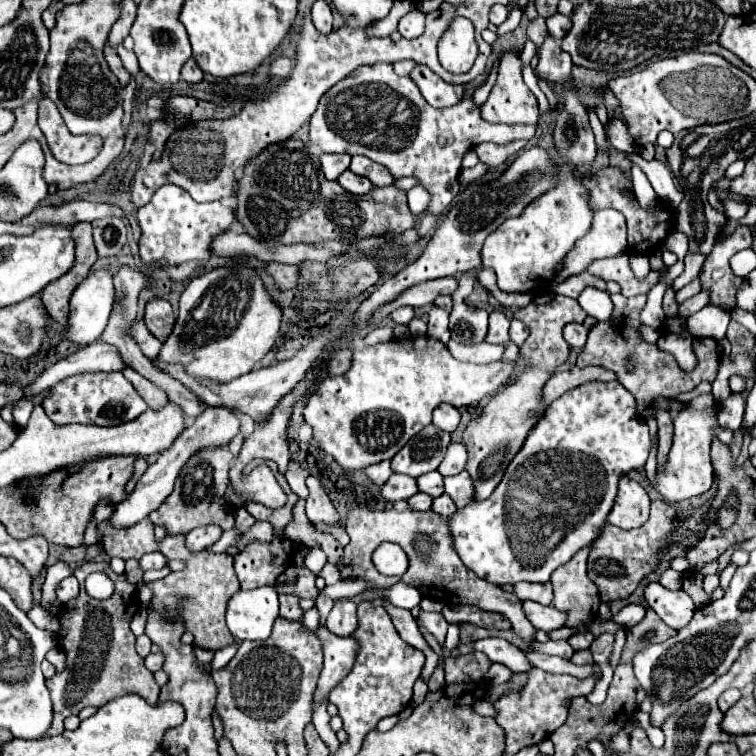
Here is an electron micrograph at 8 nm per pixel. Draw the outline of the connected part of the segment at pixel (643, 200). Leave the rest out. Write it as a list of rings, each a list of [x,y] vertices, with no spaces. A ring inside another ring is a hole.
[[[632,167],[632,183],[634,183],[634,195],[638,199],[638,203],[644,207],[644,209],[652,209],[654,205],[658,205],[660,197],[656,195],[656,191],[652,189],[648,177],[644,175],[644,171],[640,167]]]

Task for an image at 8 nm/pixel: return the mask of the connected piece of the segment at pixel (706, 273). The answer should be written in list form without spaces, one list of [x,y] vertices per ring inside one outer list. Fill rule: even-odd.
[[[740,227],[730,237],[718,241],[712,253],[706,257],[702,267],[702,291],[710,291],[710,303],[726,311],[736,307],[736,275],[730,269],[730,257],[742,249],[750,247],[748,227]]]

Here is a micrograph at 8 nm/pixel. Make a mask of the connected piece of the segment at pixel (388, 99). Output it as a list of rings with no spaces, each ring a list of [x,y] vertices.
[[[378,63],[358,67],[322,97],[310,119],[310,145],[320,153],[364,155],[384,165],[394,179],[416,177],[430,193],[430,205],[417,228],[420,237],[424,237],[438,227],[440,217],[460,191],[458,175],[466,151],[484,141],[508,145],[518,139],[532,139],[534,131],[536,127],[492,125],[484,121],[470,95],[458,105],[434,109],[410,77],[396,75],[390,63]]]

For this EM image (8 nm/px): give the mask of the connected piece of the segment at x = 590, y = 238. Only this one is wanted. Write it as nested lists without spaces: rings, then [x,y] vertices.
[[[614,209],[596,211],[590,233],[578,241],[574,253],[566,257],[562,269],[558,269],[556,281],[564,281],[570,275],[582,273],[594,259],[622,255],[626,245],[626,221],[622,213]]]

